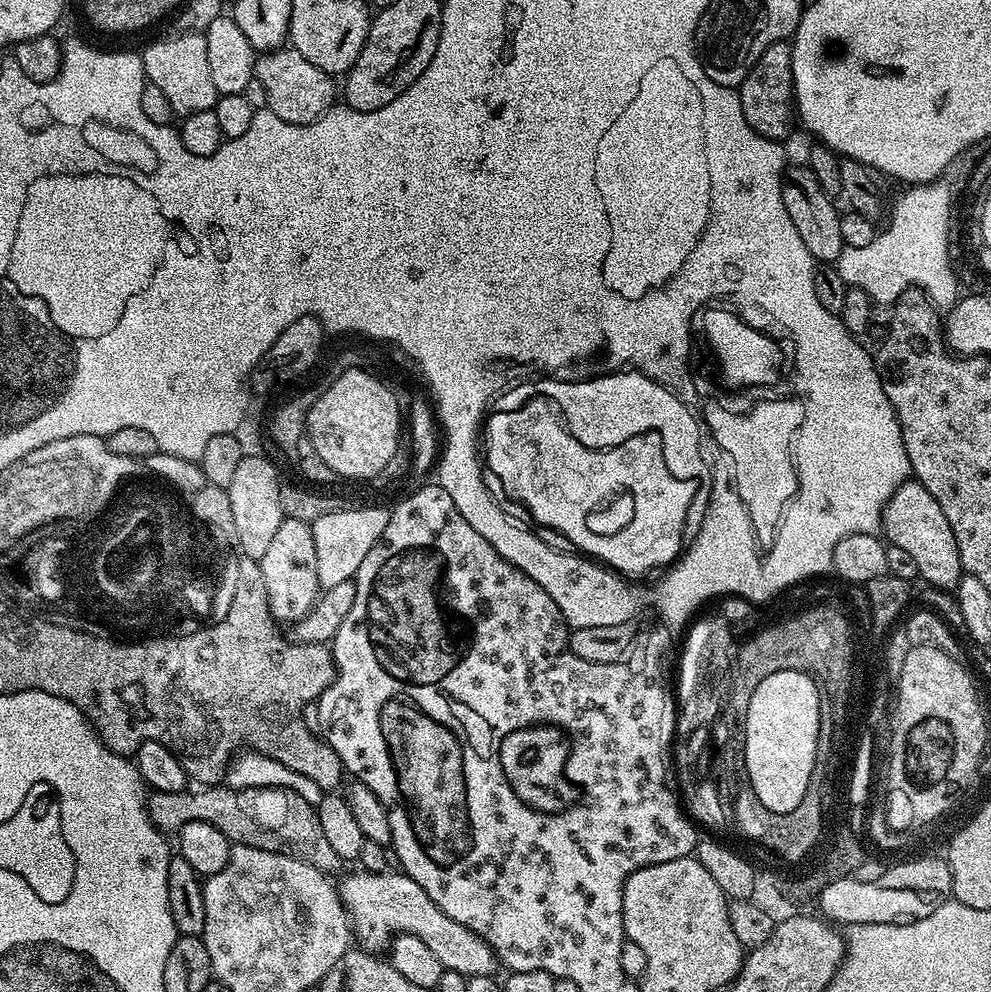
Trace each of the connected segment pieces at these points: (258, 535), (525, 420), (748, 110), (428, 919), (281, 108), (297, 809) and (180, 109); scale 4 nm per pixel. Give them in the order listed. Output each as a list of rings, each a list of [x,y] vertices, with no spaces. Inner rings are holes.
[[[245,455],[242,462],[238,462],[238,470],[230,481],[230,507],[234,513],[234,526],[238,530],[239,551],[250,559],[260,561],[262,554],[266,554],[270,541],[278,530],[278,526],[285,520],[280,497],[282,477],[276,473],[276,468],[264,456]]]
[[[547,398],[530,399],[525,404],[509,412],[493,411],[487,417],[486,423],[482,428],[482,456],[486,461],[487,471],[489,468],[500,479],[501,486],[514,499],[521,500],[524,503],[525,510],[542,527],[553,528],[554,531],[561,532],[573,544],[569,544],[573,549],[595,558],[599,563],[628,578],[640,578],[643,572],[652,572],[655,568],[660,567],[660,569],[663,569],[665,566],[671,565],[679,557],[682,551],[682,545],[685,543],[684,523],[688,520],[688,511],[691,510],[692,503],[696,500],[696,495],[702,490],[702,484],[697,478],[676,477],[675,473],[672,472],[668,451],[666,450],[666,442],[660,437],[660,433],[643,432],[640,435],[631,435],[628,440],[613,448],[587,448],[586,446],[582,446],[582,442],[578,442],[568,433],[568,427],[564,425],[560,413],[556,411],[552,401]]]
[[[788,40],[774,42],[760,55],[758,62],[746,74],[738,89],[742,102],[742,114],[746,114],[746,122],[758,134],[771,140],[787,141],[792,132],[792,124],[797,123],[796,95],[794,94],[794,70],[792,69],[792,46]]]
[[[355,870],[338,884],[340,900],[348,913],[351,931],[360,939],[359,947],[373,954],[380,954],[391,945],[392,937],[400,934],[412,934],[422,938],[430,951],[438,957],[438,962],[450,970],[458,970],[463,976],[490,976],[498,968],[498,961],[492,947],[474,930],[466,930],[462,922],[454,922],[450,914],[442,914],[438,906],[414,882],[414,878],[405,876],[403,871],[366,872]]]
[[[290,46],[263,53],[256,61],[255,78],[266,90],[267,111],[278,114],[282,122],[291,124],[313,124],[333,107],[332,99],[338,96],[337,85],[336,88],[332,85],[335,84],[333,77],[306,62],[306,58]]]
[[[204,786],[196,790],[200,792],[192,791],[153,791],[152,797],[149,795],[146,800],[148,817],[152,819],[153,826],[164,834],[175,834],[182,826],[186,826],[186,822],[210,822],[210,826],[218,826],[218,830],[222,830],[222,834],[226,834],[226,838],[232,844],[277,852],[298,862],[306,862],[325,874],[333,874],[332,872],[342,868],[342,861],[338,858],[338,854],[334,854],[330,842],[326,842],[326,834],[322,834],[322,826],[318,823],[315,807],[310,802],[306,802],[302,794],[289,788],[230,788],[227,786]]]
[[[192,31],[173,35],[165,40],[156,40],[148,49],[143,49],[145,77],[166,94],[177,117],[213,111],[218,93],[210,79],[210,65],[206,63],[206,38]]]

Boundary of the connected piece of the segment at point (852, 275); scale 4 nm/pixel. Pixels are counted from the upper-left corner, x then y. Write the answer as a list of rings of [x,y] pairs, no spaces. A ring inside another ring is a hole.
[[[944,182],[909,187],[893,208],[891,205],[887,220],[888,229],[877,231],[870,246],[846,246],[842,250],[834,265],[842,282],[848,287],[861,287],[877,305],[895,305],[909,290],[919,290],[937,309],[955,308],[961,292],[948,249],[952,240],[951,190]]]

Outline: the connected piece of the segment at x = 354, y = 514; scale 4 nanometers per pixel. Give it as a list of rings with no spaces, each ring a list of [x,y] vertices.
[[[384,506],[341,510],[338,514],[322,514],[322,518],[312,523],[314,558],[318,562],[318,582],[321,589],[338,586],[338,582],[346,582],[355,577],[358,566],[362,566],[362,558],[366,558],[366,554],[370,554],[372,547],[382,538],[388,513],[389,509]]]

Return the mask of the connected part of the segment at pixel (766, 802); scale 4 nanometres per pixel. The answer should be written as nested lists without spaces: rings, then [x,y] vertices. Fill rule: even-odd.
[[[794,669],[780,670],[758,682],[750,698],[747,711],[742,716],[746,720],[746,750],[742,757],[748,771],[750,786],[762,806],[766,809],[789,809],[800,800],[804,790],[808,769],[812,763],[813,740],[816,733],[816,694],[802,672]]]

